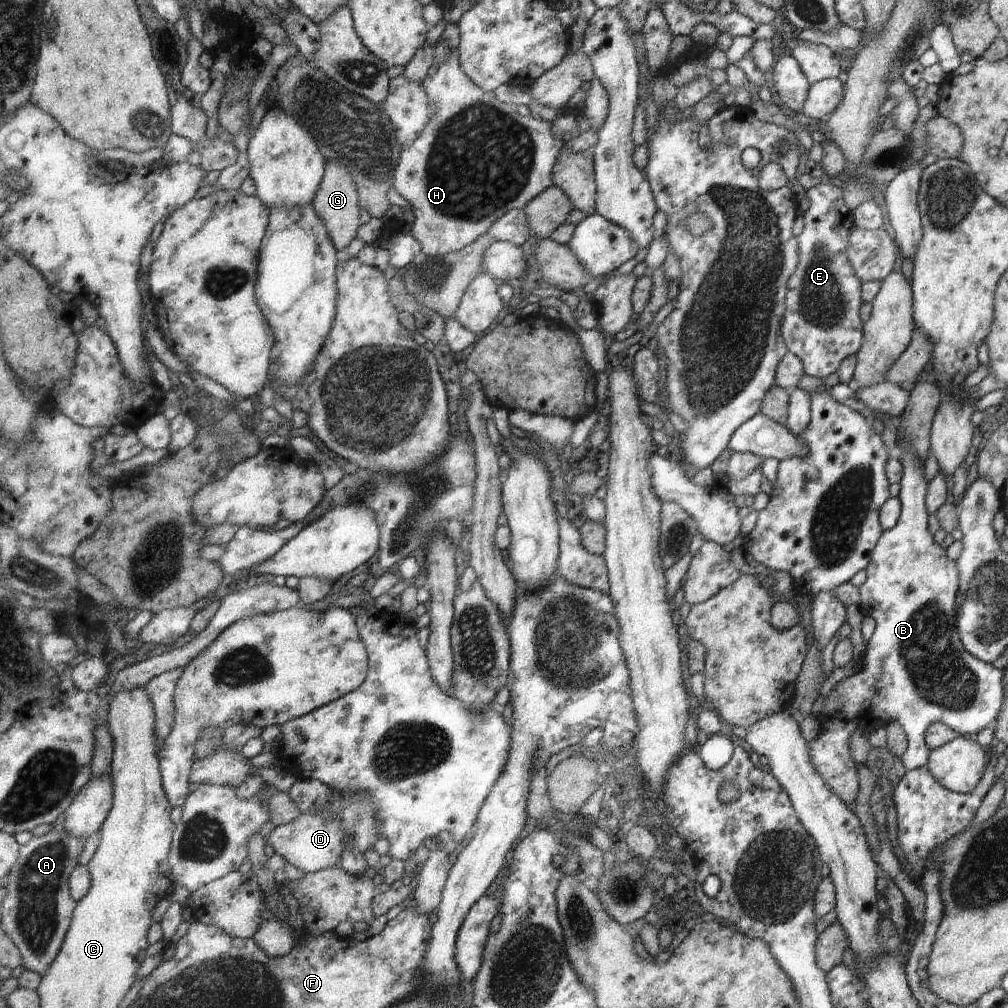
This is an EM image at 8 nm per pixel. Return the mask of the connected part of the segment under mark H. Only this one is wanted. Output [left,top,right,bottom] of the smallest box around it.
[394,23,564,257]

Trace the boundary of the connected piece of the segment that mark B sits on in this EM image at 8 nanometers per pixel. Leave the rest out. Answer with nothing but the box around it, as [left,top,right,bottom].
[807,384,1002,806]

